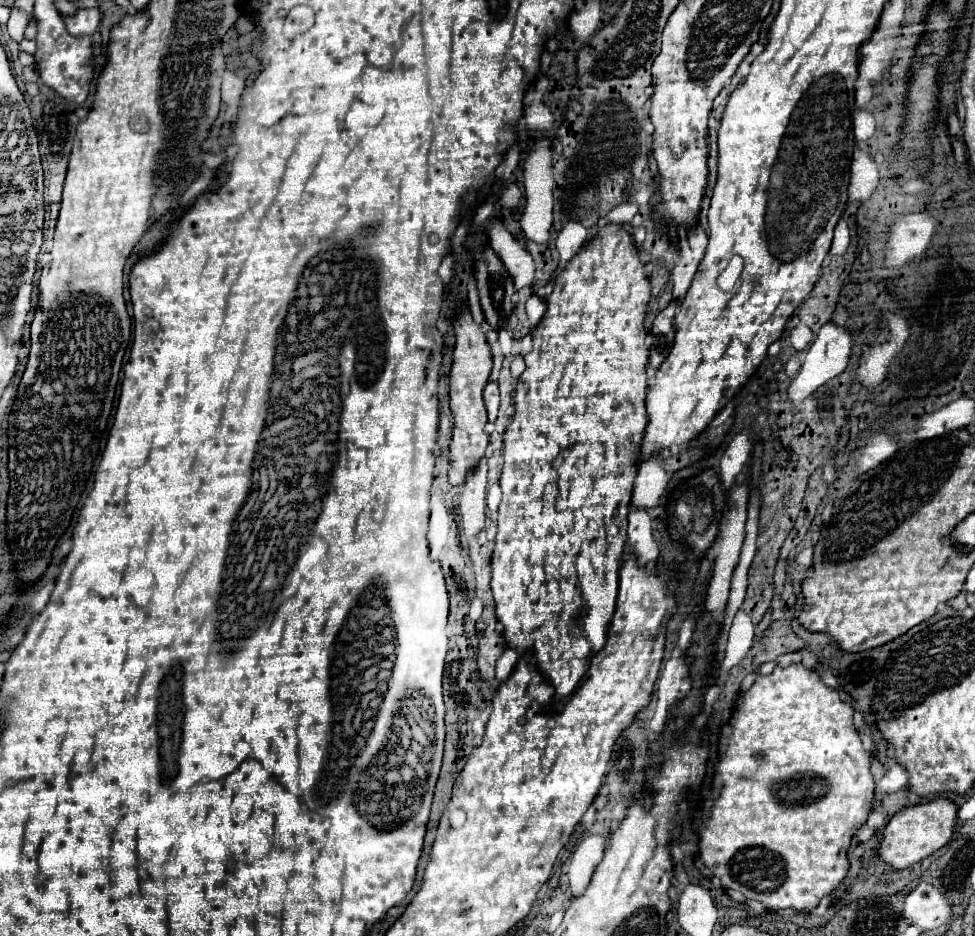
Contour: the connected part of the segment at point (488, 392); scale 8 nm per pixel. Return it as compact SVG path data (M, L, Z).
M489 381L485 391L483 391L483 397L485 397L485 407L487 407L489 421L493 423L497 419L497 409L499 409L499 385L495 381Z

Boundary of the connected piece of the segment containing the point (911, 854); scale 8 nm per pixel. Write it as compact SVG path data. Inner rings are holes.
M937 797L929 803L913 805L895 813L893 819L887 823L887 827L883 829L883 837L877 847L879 857L893 869L907 869L923 861L949 841L949 835L953 835L955 827L955 815L957 815L955 803L951 803L945 797Z

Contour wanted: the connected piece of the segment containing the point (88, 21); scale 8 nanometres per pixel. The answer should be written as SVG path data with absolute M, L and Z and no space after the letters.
M89 7L89 9L79 9L77 15L63 17L63 19L65 19L67 31L71 35L83 37L83 35L93 35L97 31L99 21L101 21L101 13L99 13L99 9Z

